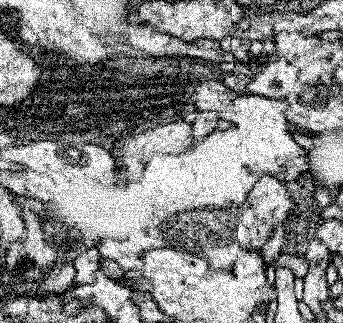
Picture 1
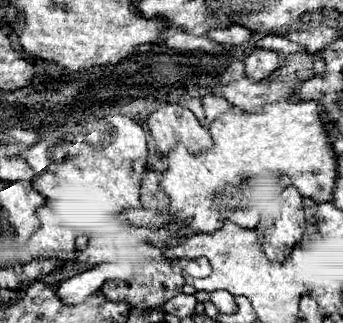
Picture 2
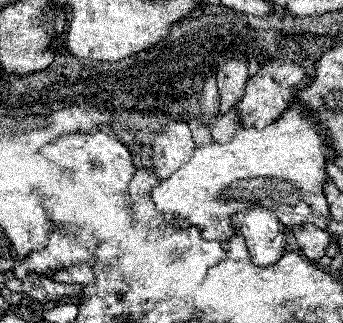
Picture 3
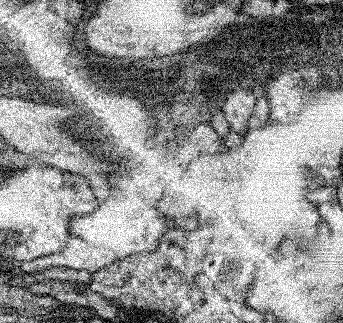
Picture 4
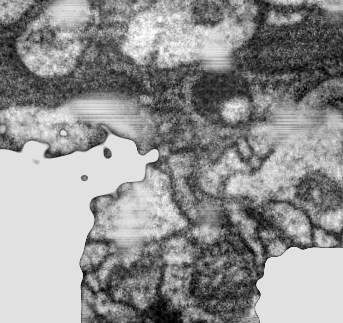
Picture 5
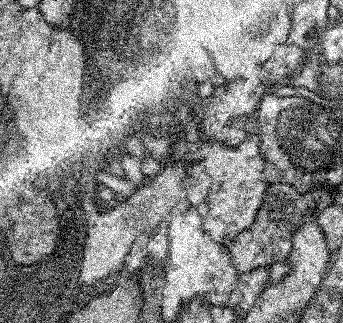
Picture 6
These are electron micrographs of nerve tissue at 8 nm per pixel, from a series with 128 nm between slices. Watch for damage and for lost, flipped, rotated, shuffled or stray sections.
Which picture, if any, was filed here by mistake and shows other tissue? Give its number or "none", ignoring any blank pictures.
none

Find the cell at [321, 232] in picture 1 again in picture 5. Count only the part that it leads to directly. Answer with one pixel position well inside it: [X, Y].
[297, 226]

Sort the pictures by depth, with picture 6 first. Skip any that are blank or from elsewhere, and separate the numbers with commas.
6, 5, 4, 3, 2, 1

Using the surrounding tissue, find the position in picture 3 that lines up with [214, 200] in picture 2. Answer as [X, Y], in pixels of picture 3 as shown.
[184, 208]

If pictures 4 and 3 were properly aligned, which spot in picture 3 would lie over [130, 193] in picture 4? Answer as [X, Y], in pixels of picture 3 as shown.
[115, 179]

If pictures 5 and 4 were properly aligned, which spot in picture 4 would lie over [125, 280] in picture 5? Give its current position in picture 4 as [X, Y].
[133, 287]

